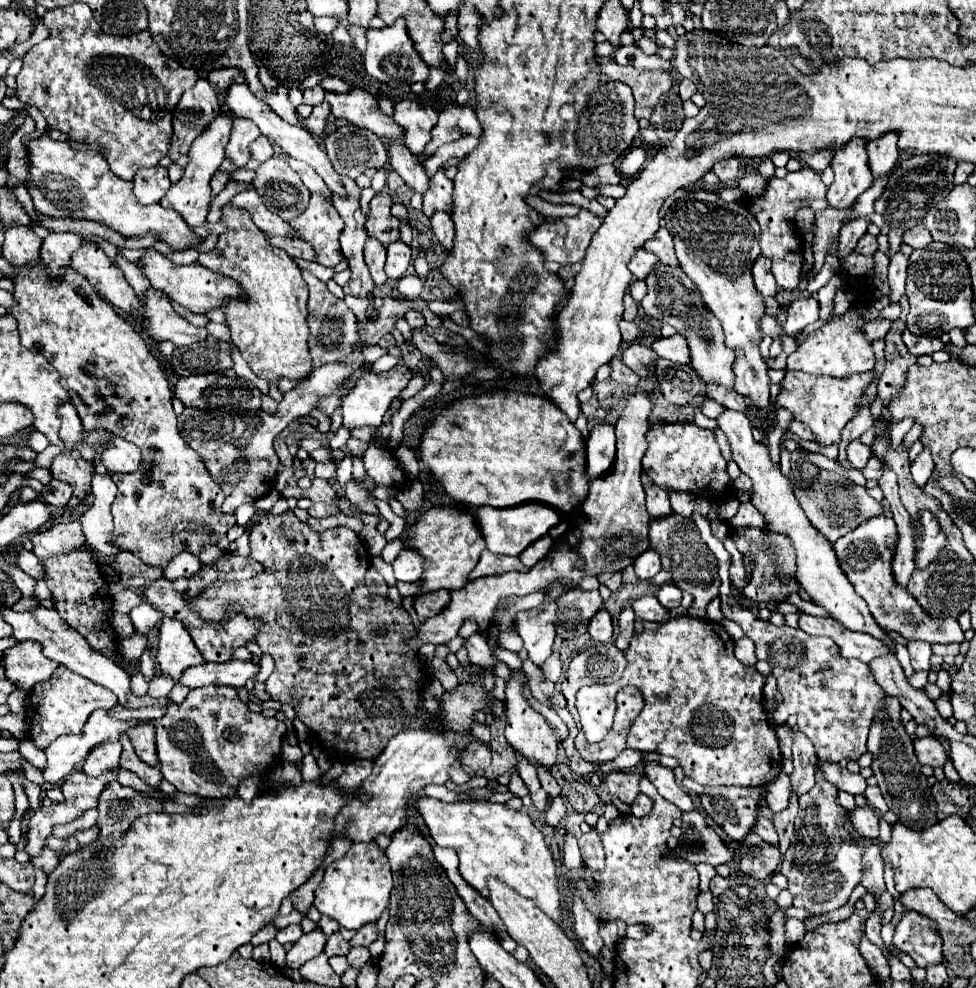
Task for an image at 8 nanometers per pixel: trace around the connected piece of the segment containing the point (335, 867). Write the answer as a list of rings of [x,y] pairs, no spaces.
[[[353,843],[343,859],[333,861],[325,869],[325,877],[315,889],[315,907],[321,915],[335,919],[345,929],[359,929],[371,921],[377,921],[383,909],[389,905],[389,893],[393,889],[389,859],[377,843]]]

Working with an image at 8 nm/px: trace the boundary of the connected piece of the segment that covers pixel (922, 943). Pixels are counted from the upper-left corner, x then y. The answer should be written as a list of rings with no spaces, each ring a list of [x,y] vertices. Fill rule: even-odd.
[[[903,909],[901,921],[895,925],[893,945],[907,953],[919,967],[941,963],[941,937],[931,919],[917,911]]]

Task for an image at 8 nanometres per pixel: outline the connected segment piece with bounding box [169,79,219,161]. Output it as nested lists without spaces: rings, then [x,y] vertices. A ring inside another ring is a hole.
[[[199,79],[193,89],[183,93],[177,105],[173,117],[173,141],[169,157],[177,161],[181,155],[187,155],[189,143],[195,137],[199,137],[199,133],[203,133],[207,123],[211,123],[211,119],[215,119],[217,113],[219,113],[219,103],[215,89],[207,83],[207,79]]]

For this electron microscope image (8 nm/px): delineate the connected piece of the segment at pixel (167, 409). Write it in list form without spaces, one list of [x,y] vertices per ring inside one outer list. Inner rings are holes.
[[[35,263],[33,267],[15,267],[17,279],[15,283],[15,299],[17,307],[9,309],[19,323],[21,345],[33,353],[41,353],[47,361],[61,373],[61,383],[73,393],[73,405],[81,417],[85,431],[109,431],[121,439],[129,439],[141,449],[141,465],[135,473],[111,473],[113,483],[117,485],[117,495],[111,505],[111,513],[115,519],[115,543],[131,551],[145,565],[165,569],[169,561],[189,551],[199,555],[205,545],[217,545],[219,539],[227,535],[227,531],[235,525],[235,515],[225,515],[221,505],[225,501],[225,493],[211,479],[203,459],[197,451],[193,451],[185,439],[177,431],[177,415],[171,407],[173,393],[169,389],[169,381],[161,371],[159,361],[147,349],[143,337],[115,313],[109,303],[103,303],[87,279],[75,275],[71,267],[59,277],[63,283],[59,287],[49,285],[47,267],[43,263]]]

